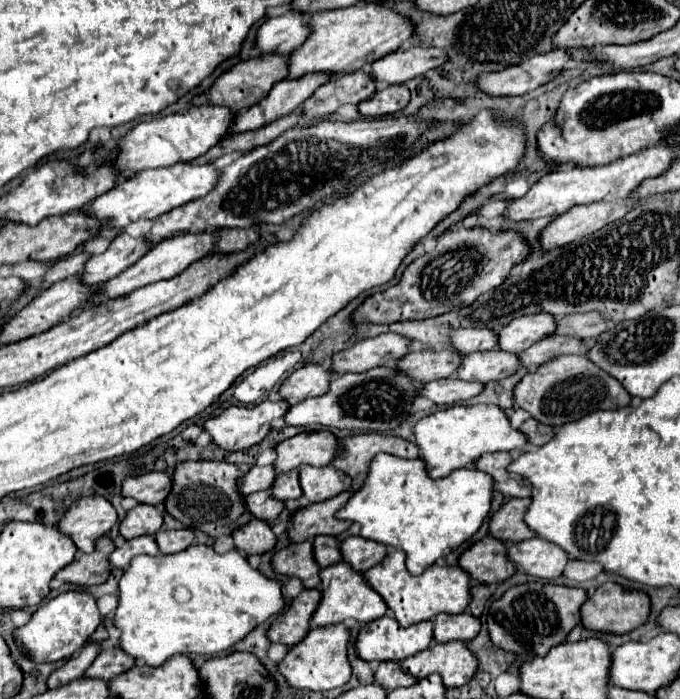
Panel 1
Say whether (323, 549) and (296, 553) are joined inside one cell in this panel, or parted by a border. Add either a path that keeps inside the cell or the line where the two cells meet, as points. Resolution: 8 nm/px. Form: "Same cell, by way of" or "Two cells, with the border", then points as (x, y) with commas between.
Two cells, with the border (311, 541), (312, 554), (314, 555), (315, 563), (318, 565), (318, 568), (321, 569)

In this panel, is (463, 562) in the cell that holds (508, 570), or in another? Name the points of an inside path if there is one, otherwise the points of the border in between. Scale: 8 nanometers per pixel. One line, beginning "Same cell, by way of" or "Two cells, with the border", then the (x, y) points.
Same cell, by way of (486, 563)

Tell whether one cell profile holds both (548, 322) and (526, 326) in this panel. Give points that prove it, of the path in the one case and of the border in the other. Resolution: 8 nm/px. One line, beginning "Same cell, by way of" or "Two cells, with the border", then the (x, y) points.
Same cell, by way of (537, 326)

